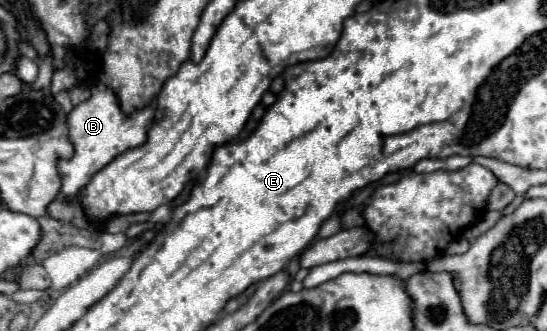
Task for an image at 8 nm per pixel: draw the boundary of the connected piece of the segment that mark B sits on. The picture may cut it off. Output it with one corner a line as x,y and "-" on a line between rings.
95,84
91,90
91,98
75,106
67,116
67,136
73,146
73,156
59,158
57,162
59,176
61,176
59,198
69,198
69,196
79,194
79,190
85,188
85,184
93,178
93,174
97,174
101,168
105,168
125,150
141,146
153,122
153,112
155,112
155,106
147,106
135,112
133,116
125,116
113,92
105,84

